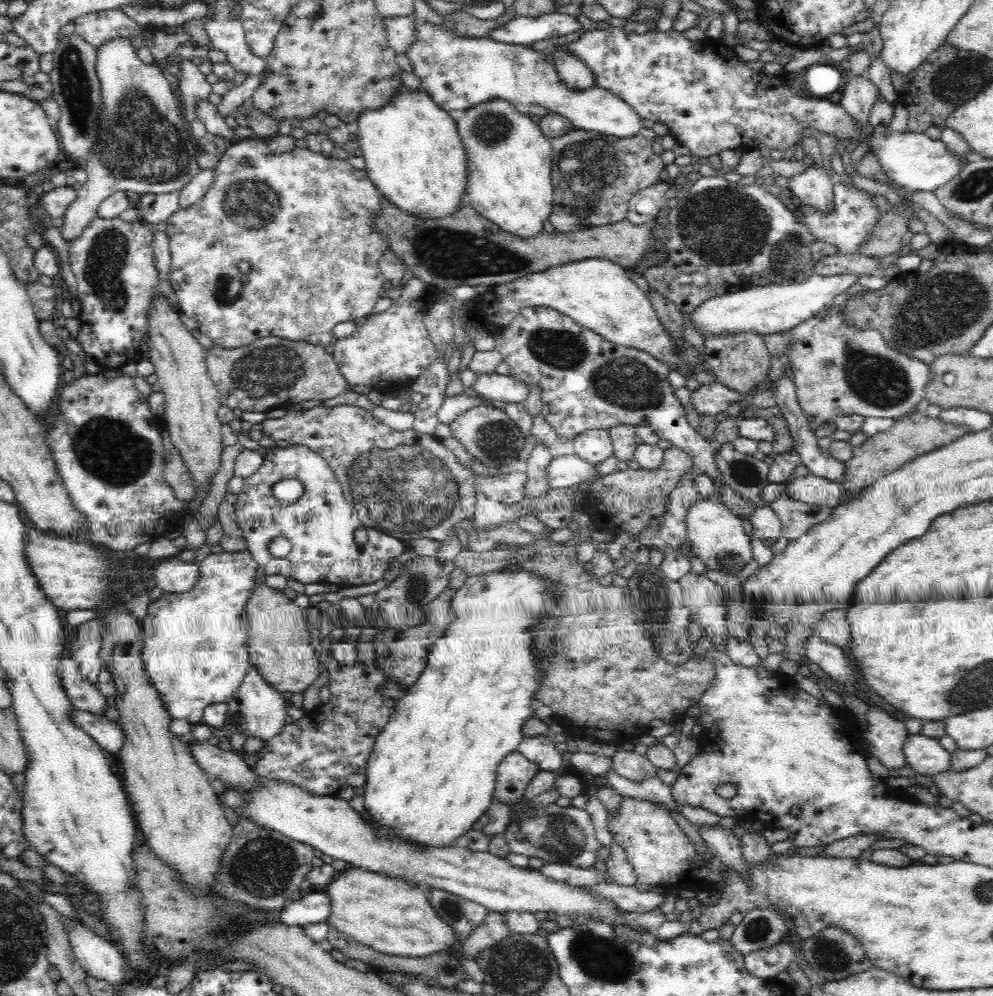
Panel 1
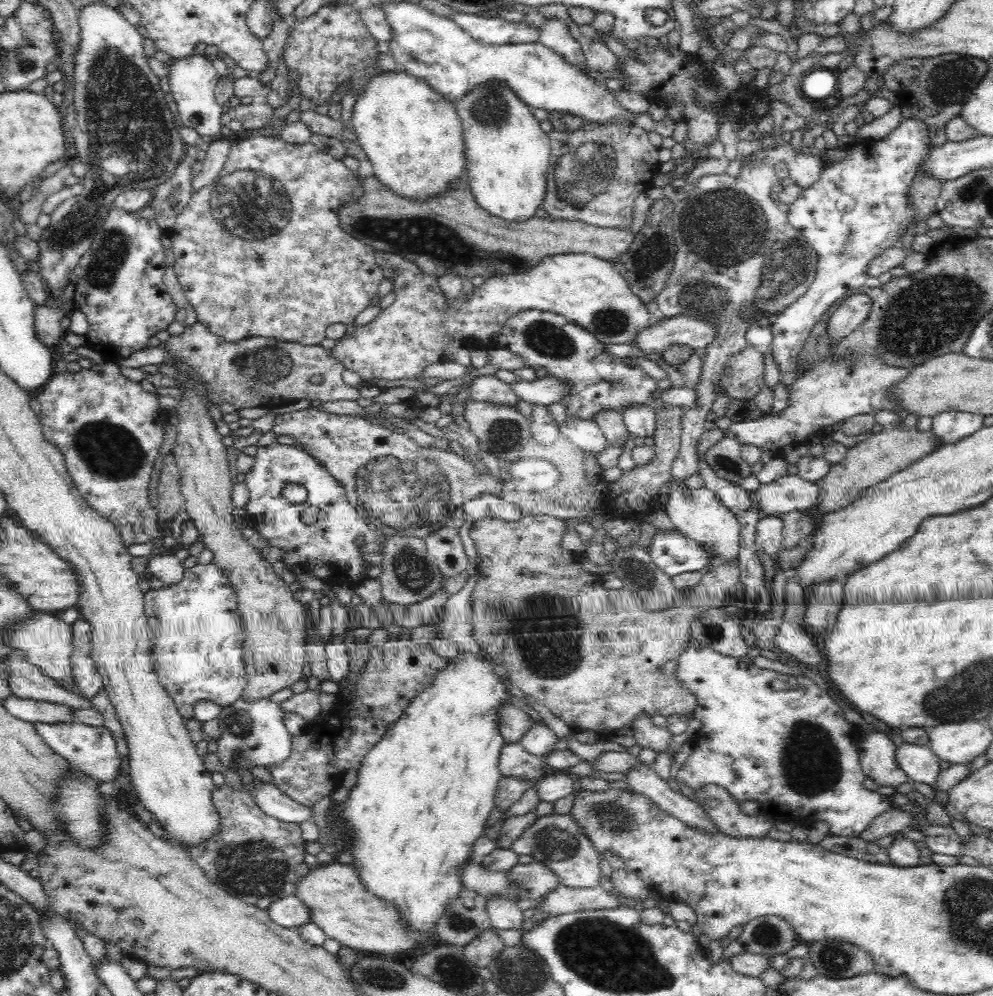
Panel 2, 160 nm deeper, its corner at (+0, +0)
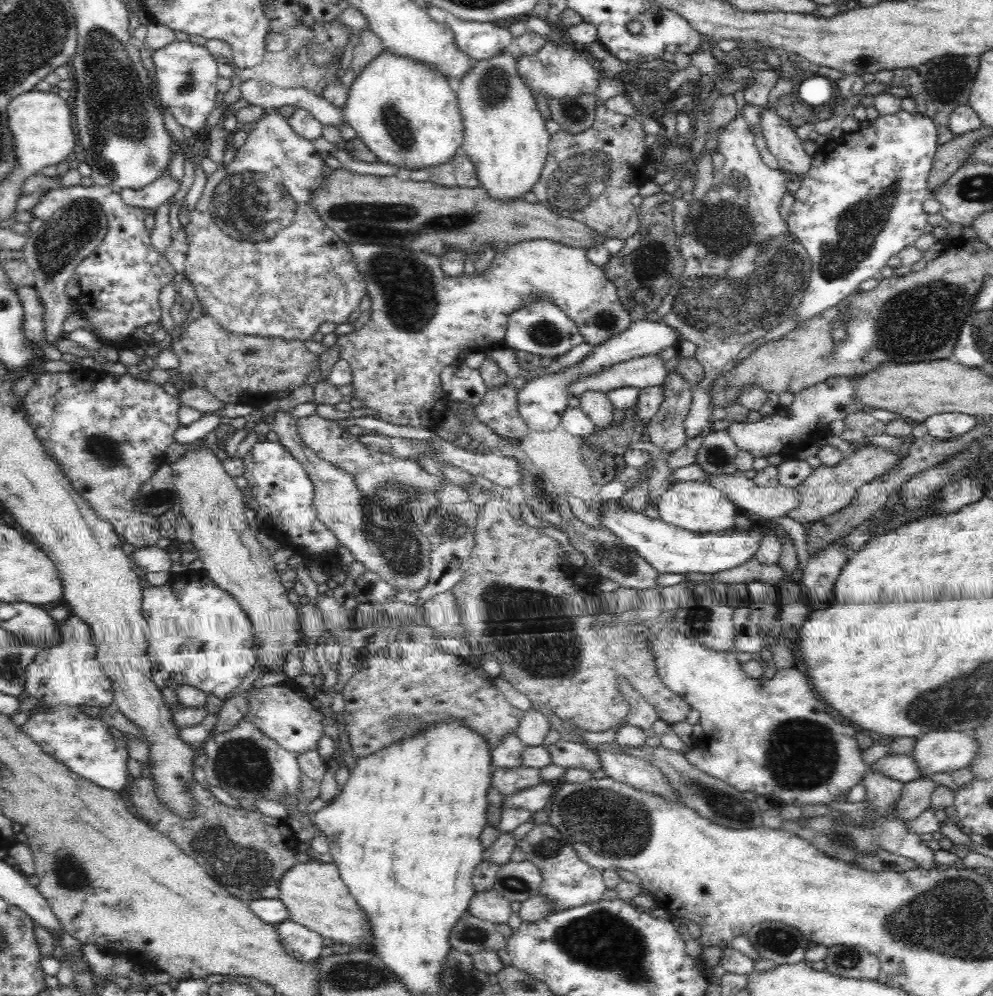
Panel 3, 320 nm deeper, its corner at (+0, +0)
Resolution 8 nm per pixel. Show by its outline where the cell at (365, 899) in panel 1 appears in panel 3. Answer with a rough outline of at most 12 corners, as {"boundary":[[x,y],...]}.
{"boundary":[[296,862],[278,884],[288,919],[356,946],[368,919],[333,862]]}

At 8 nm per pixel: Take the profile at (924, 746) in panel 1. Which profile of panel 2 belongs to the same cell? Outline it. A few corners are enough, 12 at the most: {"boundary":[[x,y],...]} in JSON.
{"boundary":[[902,744],[894,760],[911,783],[932,786],[940,760],[926,745]]}

